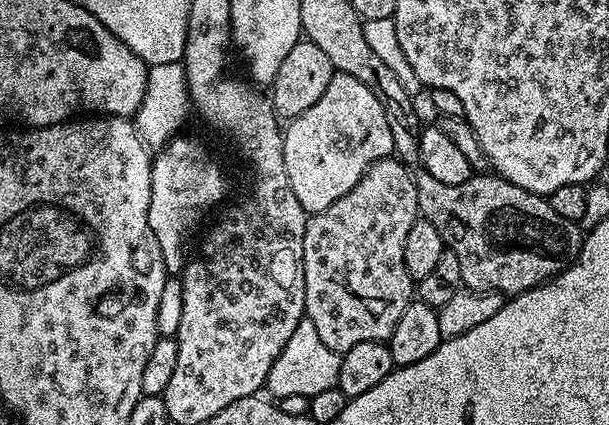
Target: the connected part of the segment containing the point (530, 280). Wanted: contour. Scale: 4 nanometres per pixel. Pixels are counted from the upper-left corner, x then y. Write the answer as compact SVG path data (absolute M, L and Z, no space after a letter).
M423 168L417 169L414 177L418 188L420 217L428 218L430 224L438 228L445 243L451 244L454 256L458 256L462 283L469 290L503 296L515 296L533 290L534 287L542 285L543 282L551 282L557 274L561 274L576 259L582 248L584 234L579 225L558 216L558 212L550 208L545 195L526 192L526 188L518 188L518 184L510 184L495 173L477 173L470 180L466 180L466 184L441 184Z

